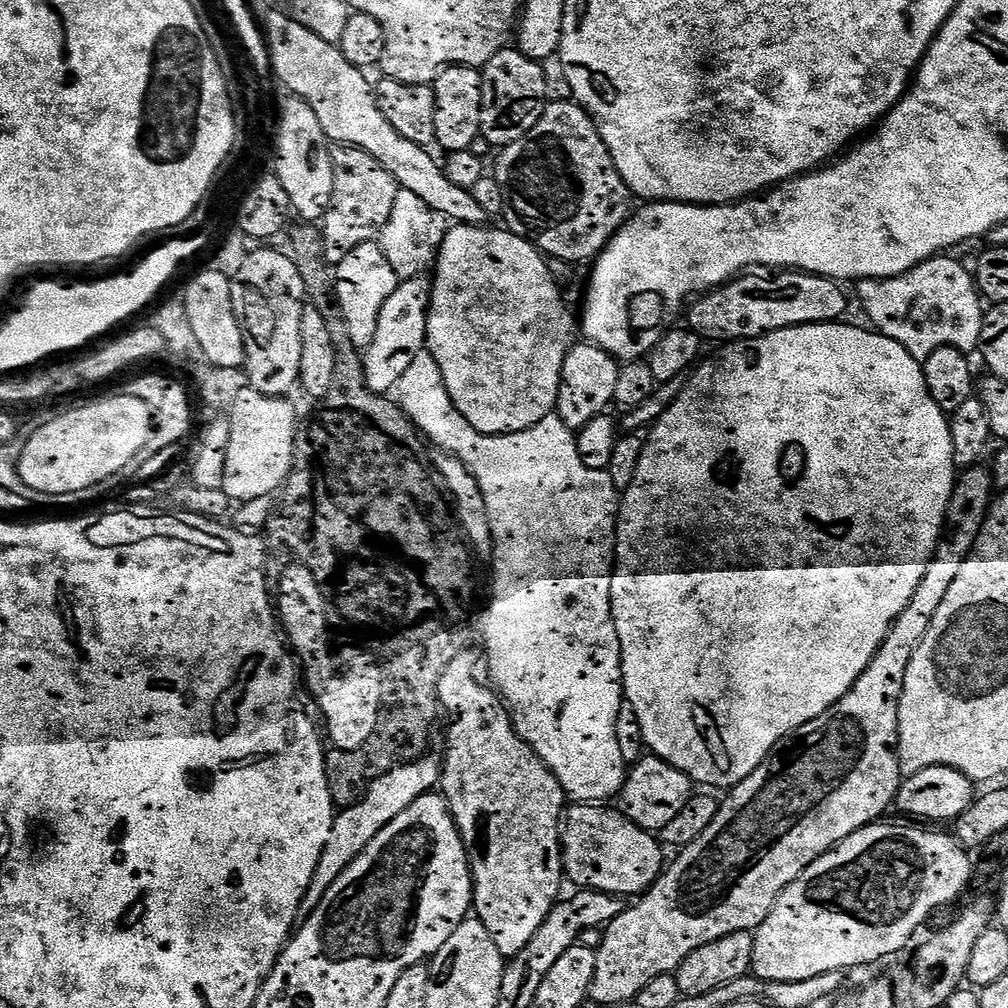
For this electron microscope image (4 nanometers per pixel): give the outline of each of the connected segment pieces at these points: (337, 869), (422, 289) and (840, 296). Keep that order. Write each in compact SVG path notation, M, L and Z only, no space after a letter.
M426 760L415 767L400 769L399 772L393 772L392 776L387 776L384 780L380 780L379 784L375 784L367 800L360 804L359 808L353 808L351 812L347 812L347 815L341 816L335 831L332 832L331 840L322 850L322 858L318 858L314 878L310 878L310 886L300 903L301 917L307 918L320 905L326 890L334 886L334 882L346 871L350 862L354 862L354 858L358 858L358 854L362 854L362 850L366 850L366 846L374 842L374 838L386 825L394 822L396 812L406 808L404 804L400 804L400 800L415 801L419 798L416 792L427 796L424 788L428 788L428 784L431 784L434 779L436 779L436 761L433 760Z
M427 275L401 281L394 294L386 300L378 318L378 329L364 350L365 376L372 392L385 395L393 391L410 368L416 354L425 349L428 332L428 308L432 296L432 281Z
M757 268L701 295L695 301L697 304L693 303L687 309L687 327L708 340L735 342L752 340L766 332L793 328L799 324L836 322L848 308L848 300L840 288L843 287L837 281L816 276L812 272Z

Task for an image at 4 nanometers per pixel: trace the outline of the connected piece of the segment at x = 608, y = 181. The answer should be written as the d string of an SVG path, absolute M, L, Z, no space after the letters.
M576 136L572 148L560 140L560 152L556 152L556 156L549 152L548 158L540 160L536 168L523 163L517 168L512 188L510 184L510 212L516 215L516 221L510 224L511 231L531 240L545 257L553 261L565 260L568 264L595 261L634 211L633 194L622 174L618 174L614 158L610 158L610 150L606 150L606 142L602 142L600 136Z

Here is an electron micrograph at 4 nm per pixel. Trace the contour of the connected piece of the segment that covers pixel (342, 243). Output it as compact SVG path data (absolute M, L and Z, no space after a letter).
M372 166L366 172L348 174L345 178L342 174L335 177L333 196L322 218L325 258L329 265L340 264L350 250L379 237L393 214L394 198L399 191L400 187L393 176L378 166Z

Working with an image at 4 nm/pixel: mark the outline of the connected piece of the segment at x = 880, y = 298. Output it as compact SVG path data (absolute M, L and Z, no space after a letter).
M943 255L933 256L931 260L901 276L889 280L861 280L855 285L860 304L868 315L867 323L886 338L894 338L894 342L906 346L912 357L921 362L930 358L930 354L939 348L957 348L959 352L972 354L980 347L986 315L985 301L976 286L973 273L969 269L967 272L956 260L944 259L948 258Z

